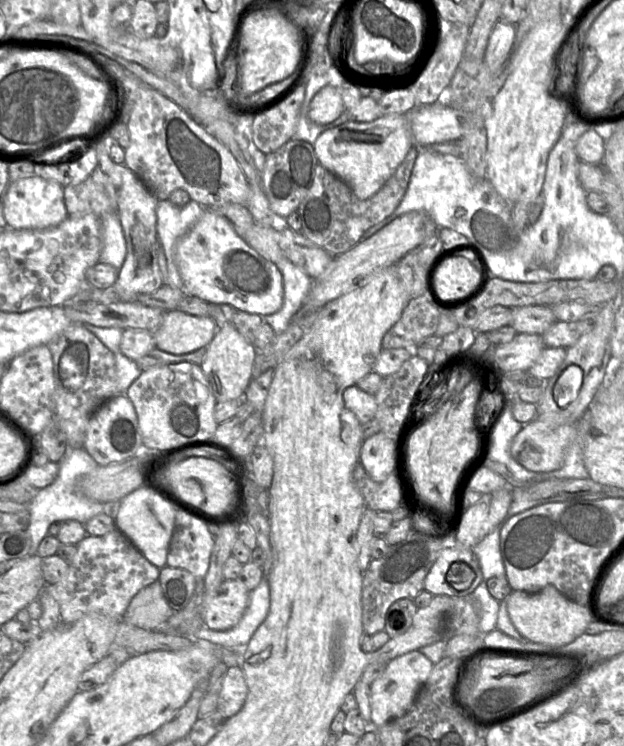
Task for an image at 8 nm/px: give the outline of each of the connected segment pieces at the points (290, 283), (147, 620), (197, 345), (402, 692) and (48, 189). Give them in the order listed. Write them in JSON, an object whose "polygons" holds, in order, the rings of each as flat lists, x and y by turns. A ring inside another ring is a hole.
{"polygons":[[[286,257,275,265,283,276,283,305,278,312,261,317,278,335,288,327,292,317,304,305,314,280]],[[159,580,142,588,131,599,122,619,136,627,160,629,175,611,166,602]],[[176,309,164,313,153,338,156,348,181,355,207,347,216,331,217,324,210,316,190,315]],[[413,650,391,660,383,674,371,685,371,721,381,727,388,721,406,714,413,706,422,685,428,679,434,664,420,651]],[[37,173,9,183,2,200,7,227,13,230,44,230,57,226,68,218,64,188,56,181,45,179]]]}

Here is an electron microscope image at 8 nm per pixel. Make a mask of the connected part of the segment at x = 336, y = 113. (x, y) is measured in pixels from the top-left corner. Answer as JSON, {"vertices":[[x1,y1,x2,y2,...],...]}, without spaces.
{"vertices":[[328,85,319,90,311,100,308,118,315,124,325,125,339,118,345,110,337,88]]}

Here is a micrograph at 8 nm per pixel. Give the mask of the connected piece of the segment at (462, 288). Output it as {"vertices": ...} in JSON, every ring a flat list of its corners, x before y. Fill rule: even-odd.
{"vertices":[[456,256,442,259,431,276,437,296,450,300,468,294,479,282,479,270,468,257]]}

